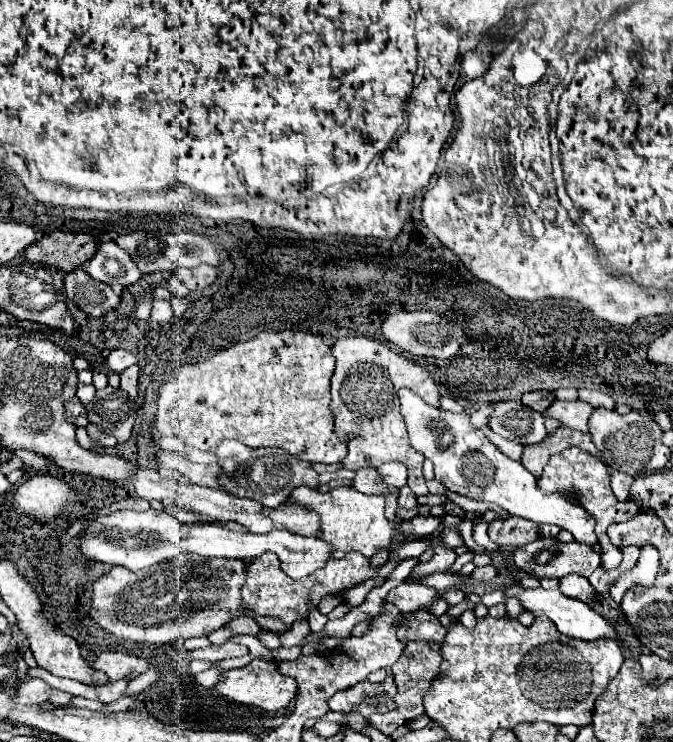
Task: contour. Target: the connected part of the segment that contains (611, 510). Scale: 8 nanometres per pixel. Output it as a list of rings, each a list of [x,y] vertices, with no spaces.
[[[566,448],[554,456],[550,456],[542,478],[538,480],[538,486],[544,492],[580,492],[582,494],[582,508],[586,512],[590,512],[596,518],[596,534],[598,534],[598,542],[602,546],[602,566],[606,570],[618,568],[618,564],[622,562],[622,552],[618,546],[614,546],[606,534],[606,528],[614,522],[626,522],[630,518],[634,518],[638,514],[638,506],[634,502],[620,502],[616,500],[616,496],[612,494],[610,488],[610,472],[606,468],[606,464],[602,464],[598,458],[580,452],[580,448]]]

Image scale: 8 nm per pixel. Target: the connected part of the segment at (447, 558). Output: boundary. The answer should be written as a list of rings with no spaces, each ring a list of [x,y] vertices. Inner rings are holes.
[[[444,544],[436,546],[436,554],[432,556],[432,560],[424,562],[424,564],[416,564],[416,572],[424,574],[424,572],[434,572],[434,570],[448,570],[456,560],[456,552]]]

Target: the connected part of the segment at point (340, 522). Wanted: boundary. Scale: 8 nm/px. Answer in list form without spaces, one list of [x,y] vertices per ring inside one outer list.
[[[298,486],[290,500],[302,502],[306,508],[318,512],[322,522],[322,540],[330,542],[334,546],[334,558],[342,558],[346,552],[356,550],[366,558],[372,558],[380,550],[390,550],[392,542],[398,540],[404,544],[408,540],[408,534],[400,530],[402,520],[388,520],[384,516],[384,498],[382,496],[366,496],[352,486],[342,486],[332,492],[318,492],[308,486]]]

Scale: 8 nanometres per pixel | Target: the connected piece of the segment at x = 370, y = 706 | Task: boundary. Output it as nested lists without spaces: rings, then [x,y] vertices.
[[[388,672],[384,682],[370,682],[360,680],[358,684],[336,692],[328,704],[330,710],[336,712],[360,712],[364,718],[372,714],[384,714],[388,710],[394,710],[394,696],[396,696],[396,684],[392,680],[392,672]]]

